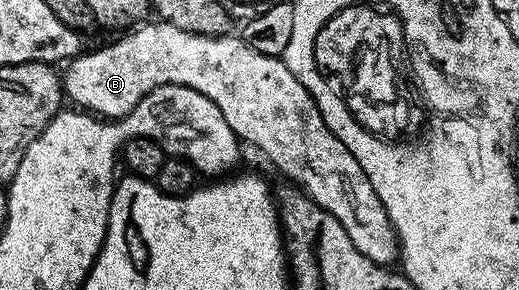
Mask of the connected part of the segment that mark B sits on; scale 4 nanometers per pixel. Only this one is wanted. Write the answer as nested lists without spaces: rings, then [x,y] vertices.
[[[145,21],[138,31],[101,47],[98,51],[86,50],[84,53],[68,60],[66,71],[63,71],[63,95],[70,104],[76,105],[82,112],[92,113],[106,120],[122,119],[147,93],[159,89],[163,85],[183,85],[203,93],[223,113],[227,125],[237,134],[238,140],[246,144],[254,143],[283,174],[287,175],[305,194],[310,195],[318,205],[327,209],[347,229],[347,237],[351,237],[351,245],[363,253],[371,261],[389,265],[398,258],[399,240],[387,217],[387,209],[383,201],[371,189],[371,181],[367,181],[367,173],[363,173],[363,165],[351,157],[351,149],[327,129],[327,121],[319,113],[311,93],[287,69],[284,58],[275,55],[255,53],[251,45],[247,45],[240,37],[228,35],[196,35],[187,33],[170,23]]]

